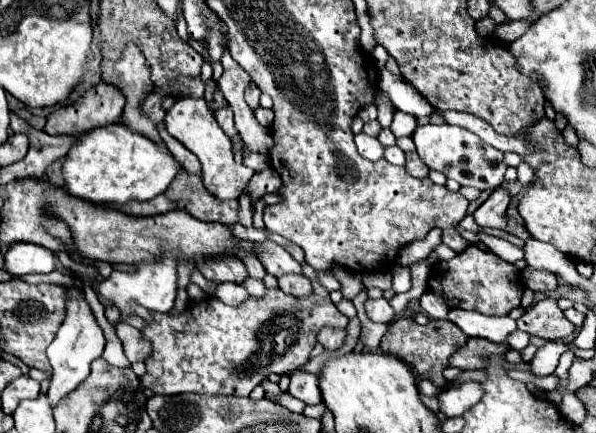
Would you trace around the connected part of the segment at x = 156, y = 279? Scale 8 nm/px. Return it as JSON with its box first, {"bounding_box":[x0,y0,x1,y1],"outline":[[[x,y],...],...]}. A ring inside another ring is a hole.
{"bounding_box":[98,258,178,318],"outline":[[[160,258],[152,263],[141,263],[137,265],[136,272],[112,272],[110,278],[98,284],[98,294],[102,302],[110,302],[112,306],[118,308],[120,318],[130,318],[134,316],[134,310],[130,308],[132,302],[152,310],[152,312],[169,312],[177,296],[177,268],[178,264],[171,258]]]}

